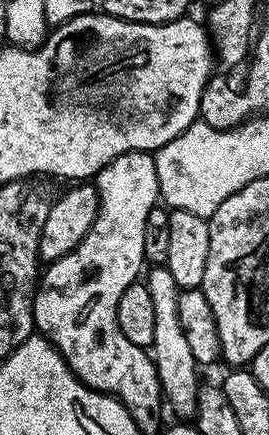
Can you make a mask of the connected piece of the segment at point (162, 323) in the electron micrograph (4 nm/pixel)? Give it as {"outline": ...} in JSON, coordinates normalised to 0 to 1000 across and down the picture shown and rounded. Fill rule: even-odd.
{"outline":[[[572,614],[535,637],[550,660],[550,678],[565,678],[565,706],[580,713],[580,733],[565,743],[565,789],[550,805],[572,828],[580,862],[595,871],[595,890],[613,929],[662,963],[717,961],[736,933],[736,855],[743,841],[729,816],[714,816],[699,777],[684,772],[684,752],[669,752],[669,715],[662,713],[665,662],[639,623],[625,614]]]}

